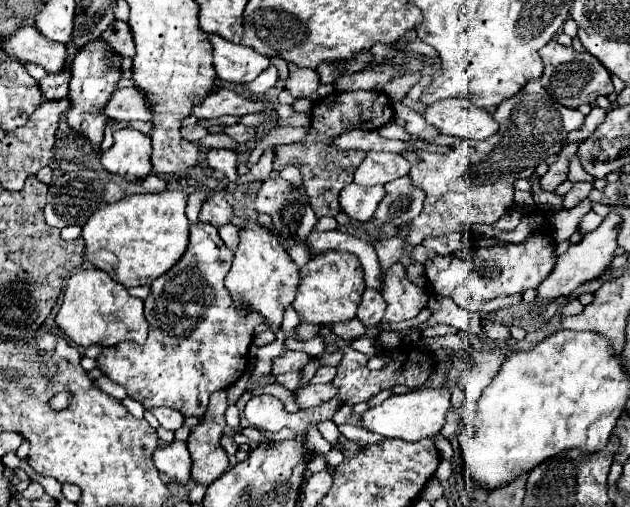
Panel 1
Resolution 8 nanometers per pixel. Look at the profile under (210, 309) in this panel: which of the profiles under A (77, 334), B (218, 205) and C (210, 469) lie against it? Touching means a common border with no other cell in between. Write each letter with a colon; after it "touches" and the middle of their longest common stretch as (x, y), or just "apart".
A: touches (132, 340)
B: touches (208, 222)
C: touches (209, 401)

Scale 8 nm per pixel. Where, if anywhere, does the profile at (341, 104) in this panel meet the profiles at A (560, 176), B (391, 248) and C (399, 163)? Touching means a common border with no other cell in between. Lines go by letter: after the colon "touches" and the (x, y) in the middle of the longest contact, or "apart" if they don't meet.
A: apart
B: apart
C: touches (358, 166)

